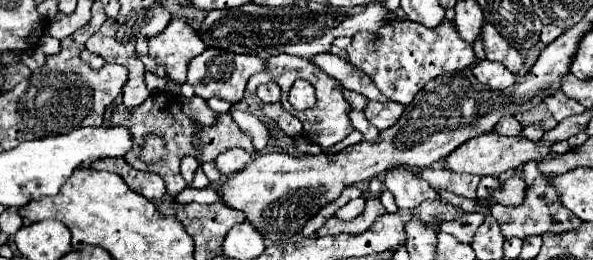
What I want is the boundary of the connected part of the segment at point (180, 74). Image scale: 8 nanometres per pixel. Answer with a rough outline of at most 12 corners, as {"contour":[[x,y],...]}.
{"contour":[[173,18],[149,38],[149,56],[167,78],[185,82],[189,62],[207,46]]}

